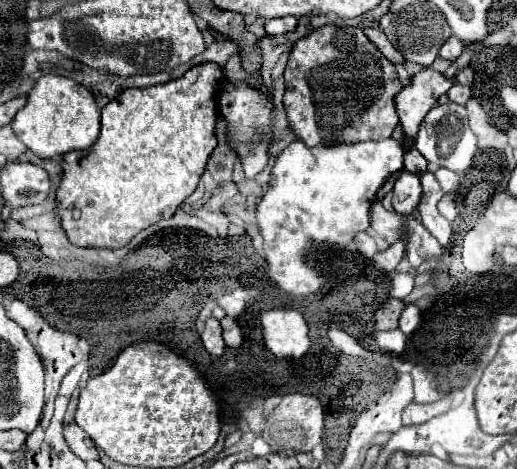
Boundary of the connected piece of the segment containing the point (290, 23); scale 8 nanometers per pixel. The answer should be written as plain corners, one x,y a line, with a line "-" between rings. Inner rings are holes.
275,17
275,19
267,19
265,21
265,31
267,35
283,35
283,33
289,33
297,27
297,19
295,17

